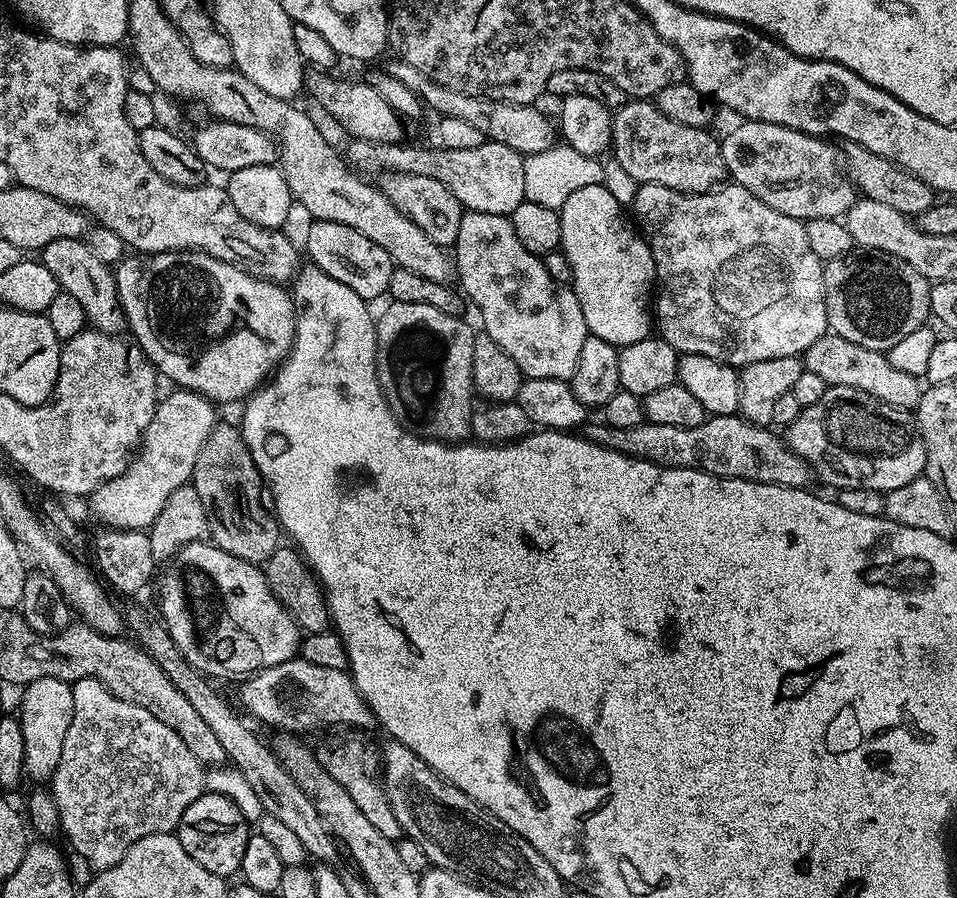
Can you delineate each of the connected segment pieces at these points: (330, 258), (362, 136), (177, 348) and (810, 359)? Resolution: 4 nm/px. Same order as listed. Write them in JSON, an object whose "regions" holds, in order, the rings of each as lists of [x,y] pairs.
{"regions":[[[[312,220],[309,225],[304,244],[308,247],[307,259],[316,264],[318,270],[342,282],[342,286],[350,286],[350,290],[363,300],[375,302],[380,295],[383,297],[387,293],[394,265],[390,254],[386,254],[378,242],[366,238],[366,234],[358,234],[358,230],[350,230],[350,226],[342,226],[342,222]]],[[[312,70],[306,76],[306,88],[312,91],[317,102],[341,124],[349,133],[349,137],[357,140],[369,140],[375,144],[398,144],[405,139],[405,121],[378,94],[378,90],[372,88],[371,83],[350,84],[342,80],[336,81],[332,74],[325,74],[320,70]]],[[[150,252],[147,254],[132,254],[120,261],[114,268],[118,298],[124,311],[127,331],[132,331],[131,339],[139,344],[157,373],[168,380],[173,380],[176,388],[185,388],[187,392],[197,392],[217,405],[243,402],[261,387],[279,368],[280,363],[288,356],[296,337],[296,305],[287,287],[272,284],[269,280],[260,280],[250,275],[246,270],[234,266],[230,262],[222,262],[205,252]]],[[[826,334],[818,338],[814,346],[803,352],[802,359],[805,369],[818,374],[822,382],[830,386],[833,384],[854,386],[895,408],[914,410],[924,394],[925,385],[921,377],[905,374],[902,370],[894,370],[885,353],[866,350],[866,346],[858,346],[858,342],[846,342],[846,338],[835,334]]]]}

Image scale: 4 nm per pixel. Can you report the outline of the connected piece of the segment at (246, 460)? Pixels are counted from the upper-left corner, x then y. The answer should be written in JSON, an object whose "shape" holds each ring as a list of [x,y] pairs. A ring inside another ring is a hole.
{"shape":[[[220,422],[212,428],[198,454],[190,483],[206,510],[210,538],[216,547],[257,566],[279,547],[280,527],[267,508],[263,480],[237,425]]]}

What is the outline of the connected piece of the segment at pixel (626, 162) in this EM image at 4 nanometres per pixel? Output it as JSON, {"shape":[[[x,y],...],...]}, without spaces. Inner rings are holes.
{"shape":[[[632,98],[615,109],[610,152],[616,155],[617,166],[637,185],[670,186],[670,190],[679,192],[711,192],[725,183],[729,170],[722,158],[720,140],[710,133],[708,128],[682,126],[682,122],[666,118],[647,99]]]}

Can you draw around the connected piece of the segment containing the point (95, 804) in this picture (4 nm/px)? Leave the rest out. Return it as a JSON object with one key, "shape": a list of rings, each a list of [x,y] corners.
{"shape":[[[82,678],[72,684],[72,693],[74,694],[74,718],[70,718],[70,730],[66,730],[66,742],[62,742],[62,758],[58,758],[58,770],[54,770],[50,781],[50,795],[57,806],[57,816],[59,819],[59,831],[68,835],[68,840],[72,843],[72,848],[78,855],[84,856],[86,863],[96,872],[104,872],[110,866],[118,866],[130,846],[150,834],[162,834],[163,832],[175,833],[180,827],[182,814],[186,814],[186,806],[194,802],[197,798],[204,795],[204,774],[205,765],[200,763],[194,754],[190,754],[190,749],[186,747],[186,742],[178,738],[170,726],[158,722],[150,710],[142,710],[142,706],[134,706],[134,702],[122,702],[102,682],[94,678]]]}

